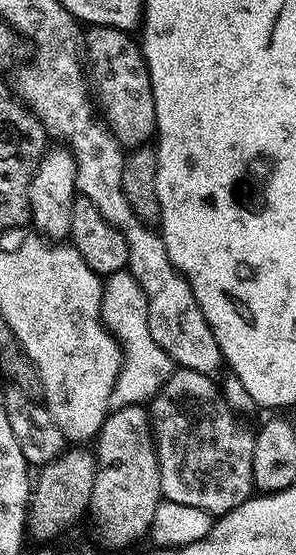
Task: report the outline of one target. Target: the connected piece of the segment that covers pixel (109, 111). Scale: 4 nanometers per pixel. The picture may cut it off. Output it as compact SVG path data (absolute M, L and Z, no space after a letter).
M90 25L85 30L84 71L105 126L123 148L133 149L149 144L156 135L156 105L150 84L150 69L139 40L131 32L115 27Z

